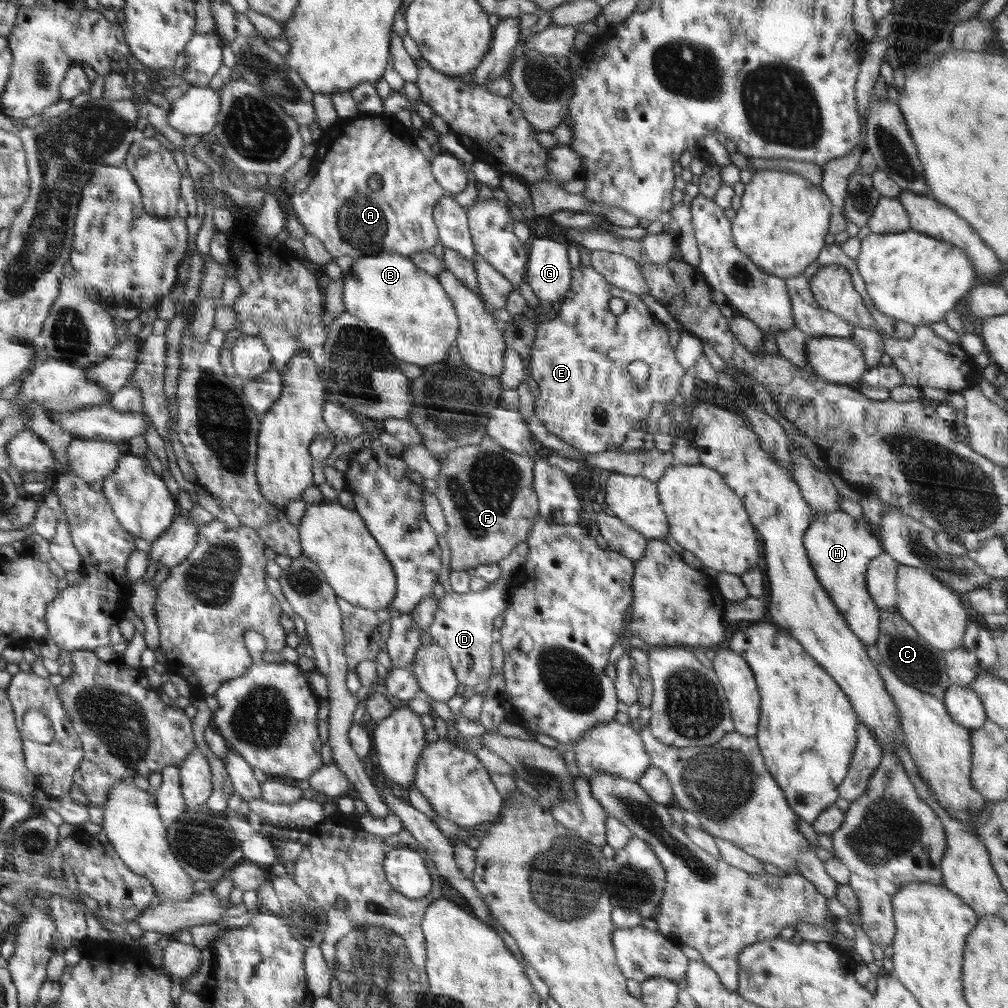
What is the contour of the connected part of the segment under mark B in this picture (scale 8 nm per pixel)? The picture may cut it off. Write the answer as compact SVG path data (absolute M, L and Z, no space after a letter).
M384 253L362 256L354 260L350 269L343 272L342 300L346 312L357 316L372 328L378 328L384 334L384 338L390 344L390 352L398 360L418 364L418 366L440 362L446 358L451 344L457 340L459 320L450 297L437 277L416 266L410 257Z

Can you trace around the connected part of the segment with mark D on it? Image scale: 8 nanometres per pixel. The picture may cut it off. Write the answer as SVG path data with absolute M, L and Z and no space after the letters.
M500 578L492 581L483 590L470 590L464 594L452 591L445 593L439 600L428 632L433 641L446 651L458 682L466 688L486 681L492 674L490 654L490 646L493 643L492 632L494 632L492 623L494 618L503 614L503 610L508 606L509 591L513 593L510 579Z

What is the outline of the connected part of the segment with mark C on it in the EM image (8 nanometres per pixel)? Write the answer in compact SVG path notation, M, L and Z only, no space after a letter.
M897 607L880 610L879 637L875 642L875 646L878 648L878 654L882 659L881 664L889 666L892 672L902 680L902 682L942 700L946 689L952 684L947 675L943 651L930 646L926 640L918 634L918 631L897 611Z

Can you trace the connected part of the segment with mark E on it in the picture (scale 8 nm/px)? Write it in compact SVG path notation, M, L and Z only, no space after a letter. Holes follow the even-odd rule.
M585 261L572 269L570 290L561 301L560 312L555 318L539 322L531 348L530 376L538 383L540 395L535 397L535 414L548 432L562 442L574 446L578 454L590 456L618 448L630 435L640 429L647 417L656 413L655 404L672 402L680 390L685 368L676 360L668 343L668 328L649 311L649 303L637 294L618 288L590 267ZM612 298L622 298L626 309L621 315L613 314L608 307ZM642 360L649 366L649 379L645 388L632 383L628 364Z

